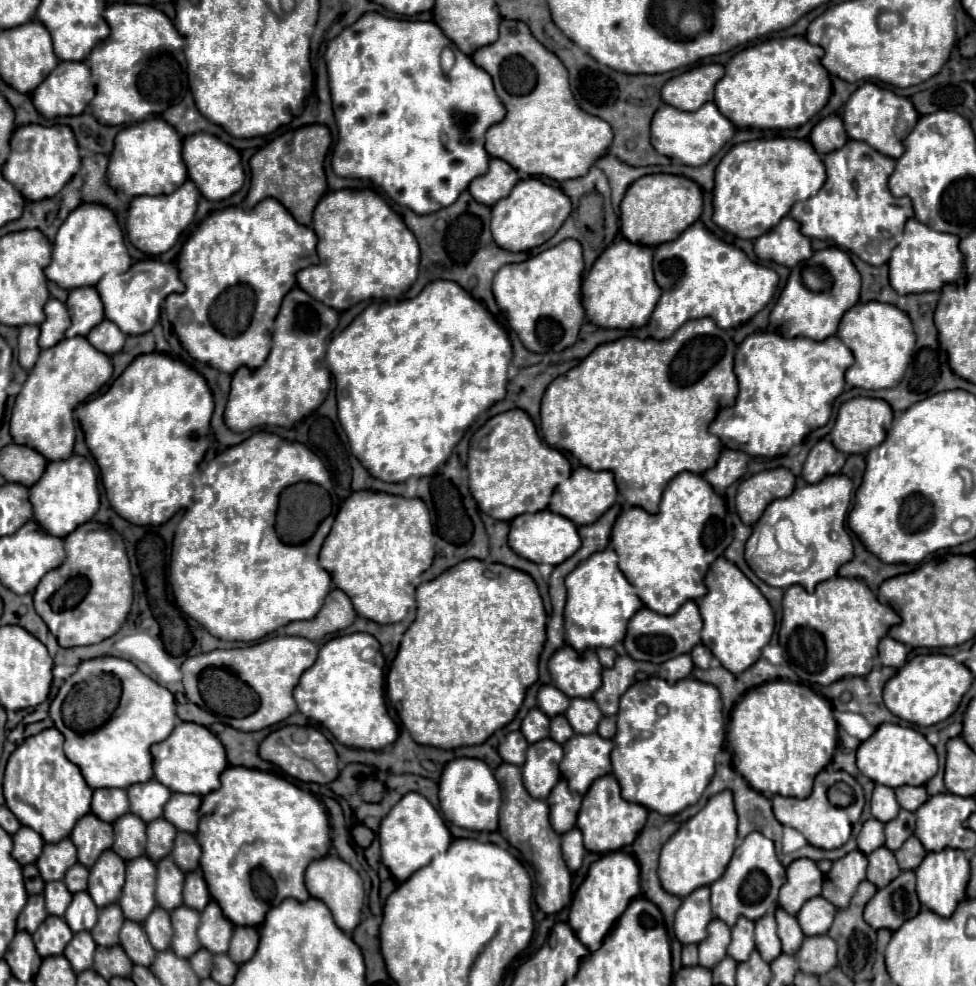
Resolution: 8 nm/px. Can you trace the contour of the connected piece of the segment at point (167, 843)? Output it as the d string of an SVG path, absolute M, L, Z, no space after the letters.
M158 818L148 824L146 832L148 832L146 856L150 856L150 860L154 860L154 864L156 864L158 860L162 860L170 854L174 838L176 838L176 828L168 820Z

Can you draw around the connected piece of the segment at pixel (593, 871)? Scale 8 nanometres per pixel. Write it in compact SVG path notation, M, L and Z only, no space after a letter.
M622 850L610 852L590 866L586 880L580 884L580 888L574 894L568 924L570 924L570 928L574 928L574 934L578 936L578 940L582 940L582 944L586 944L586 948L590 952L594 952L602 946L604 936L610 932L610 928L614 926L618 916L622 916L622 912L626 910L630 900L634 900L638 896L640 896L638 862L634 860L634 856L630 856Z

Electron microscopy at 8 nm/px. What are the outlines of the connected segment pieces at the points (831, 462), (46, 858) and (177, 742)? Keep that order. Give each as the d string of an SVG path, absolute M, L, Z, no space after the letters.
M824 438L810 450L810 454L804 462L802 478L808 484L816 484L818 480L822 480L830 474L838 474L842 470L844 462L846 462L846 454L838 452L834 448L834 444L828 438Z
M64 838L58 844L46 844L36 866L40 870L42 880L50 882L50 880L62 880L66 870L72 868L76 862L78 862L76 848L70 838Z
M180 722L166 740L154 744L152 756L156 780L162 780L162 784L166 784L166 788L172 792L194 792L198 796L214 792L214 788L220 784L218 776L228 766L222 742L208 728L192 722Z

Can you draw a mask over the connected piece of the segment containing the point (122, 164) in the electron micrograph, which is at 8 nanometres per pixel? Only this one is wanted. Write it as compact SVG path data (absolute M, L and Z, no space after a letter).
M148 118L118 132L108 164L110 188L126 196L170 194L186 182L186 164L182 160L182 136L162 118Z

